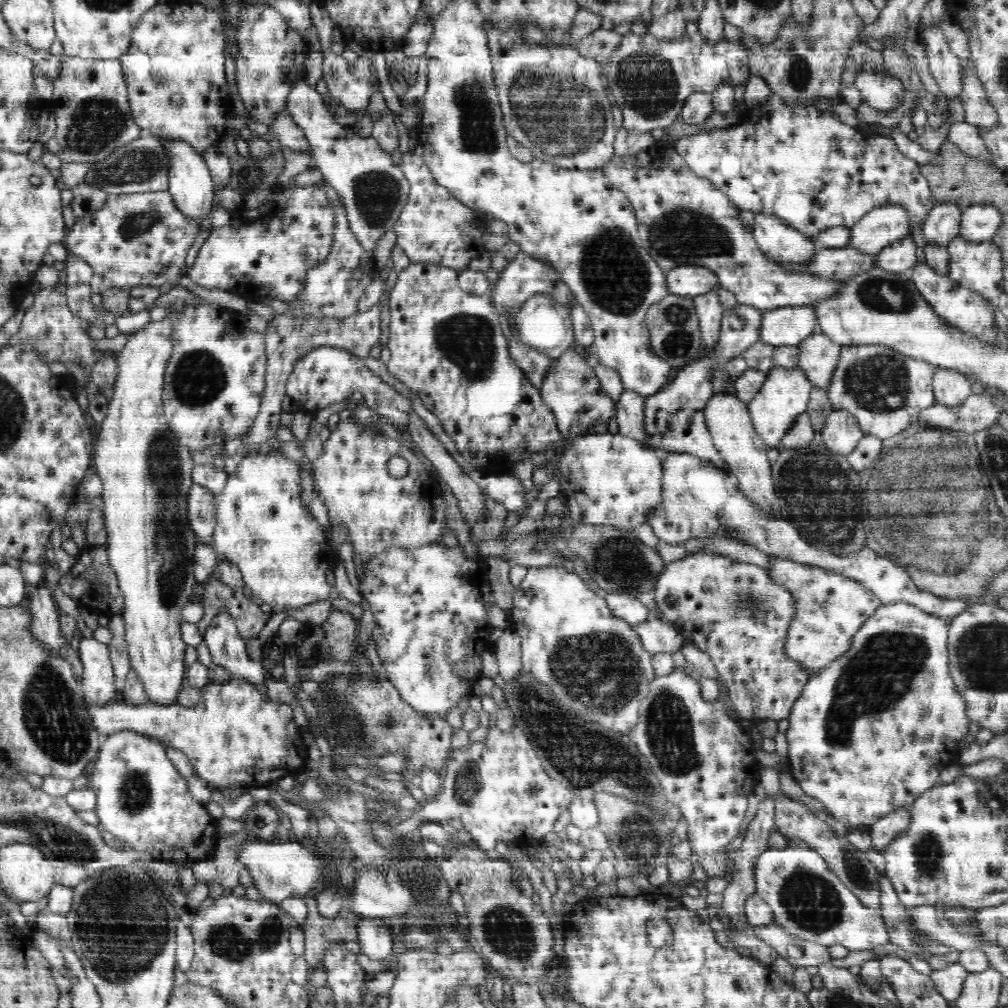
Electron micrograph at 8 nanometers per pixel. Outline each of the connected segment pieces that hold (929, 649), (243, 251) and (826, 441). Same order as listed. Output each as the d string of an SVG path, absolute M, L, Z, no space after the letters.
M897 602L892 604L880 605L868 620L856 631L854 634L853 639L850 643L850 648L841 654L833 663L828 664L825 666L817 675L812 675L808 678L808 682L802 688L802 692L800 692L800 696L796 700L794 700L794 706L792 706L792 713L788 718L790 722L790 728L786 732L786 736L788 739L789 745L789 756L788 756L788 771L794 777L794 780L802 787L802 790L806 795L812 797L814 799L818 799L828 810L828 814L831 813L833 815L832 819L836 822L842 831L844 830L868 830L871 824L874 824L876 821L879 820L880 816L888 814L892 811L897 811L901 808L909 808L916 800L924 794L924 792L930 791L936 785L940 784L940 772L944 770L944 768L950 766L953 762L957 761L958 757L961 755L961 751L963 750L962 739L964 735L969 734L974 728L972 726L971 721L969 720L968 716L966 715L966 701L962 698L962 694L957 691L956 683L954 683L954 679L950 676L950 669L949 669L949 654L947 651L947 625L945 618L936 617L935 615L931 615L930 613L924 612L921 608L918 608L916 605L912 603L906 602Z
M291 178L285 186L272 188L257 208L240 209L233 213L228 225L211 229L194 266L188 270L190 280L206 289L228 291L248 302L264 299L292 302L302 294L306 274L327 260L334 243L334 226L334 209L330 207L326 191L320 189L320 182L296 187Z
M840 409L832 411L830 416L827 416L820 431L822 443L828 450L846 456L857 447L864 435L854 415Z

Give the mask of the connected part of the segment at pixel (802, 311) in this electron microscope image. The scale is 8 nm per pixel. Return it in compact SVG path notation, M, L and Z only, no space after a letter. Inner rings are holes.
M810 305L776 308L763 312L758 341L781 347L798 346L817 332L816 312Z

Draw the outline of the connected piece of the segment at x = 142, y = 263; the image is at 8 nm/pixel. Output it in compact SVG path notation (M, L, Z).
M168 191L108 195L106 202L96 212L83 216L68 228L64 245L67 250L84 260L93 270L91 293L102 294L106 290L122 288L131 290L137 286L158 288L167 281L174 281L186 267L186 256L193 246L200 222L184 216L174 204Z

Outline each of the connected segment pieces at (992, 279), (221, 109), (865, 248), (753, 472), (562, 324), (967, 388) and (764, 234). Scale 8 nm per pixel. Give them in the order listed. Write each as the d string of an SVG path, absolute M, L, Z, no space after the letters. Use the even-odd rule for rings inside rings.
M958 235L948 244L947 252L950 258L949 278L961 286L979 292L988 302L996 303L997 299L1004 293L1004 264L1000 248L991 241L980 242L980 244L966 242L962 236Z
M181 1L178 6L158 3L142 15L142 20L132 34L130 49L119 59L127 82L134 122L141 126L144 133L182 140L198 153L222 140L229 98L224 71L223 28L218 10L206 9L204 5L192 1Z
M880 205L864 215L850 230L851 237L846 248L854 248L859 254L878 255L891 243L908 236L911 232L910 217L902 205Z
M715 393L702 411L716 450L725 462L729 474L738 480L738 490L760 507L762 512L773 514L771 511L776 502L776 489L772 480L772 465L768 461L764 441L752 424L748 405L732 393Z
M538 294L526 300L526 303L514 316L515 335L526 346L531 346L538 352L556 359L570 348L575 347L573 323L569 312L570 310L556 303L552 297Z
M938 368L933 377L934 402L956 406L973 392L969 378L957 369Z
M756 213L752 230L762 253L778 263L804 265L818 251L811 237L784 224L774 214Z

